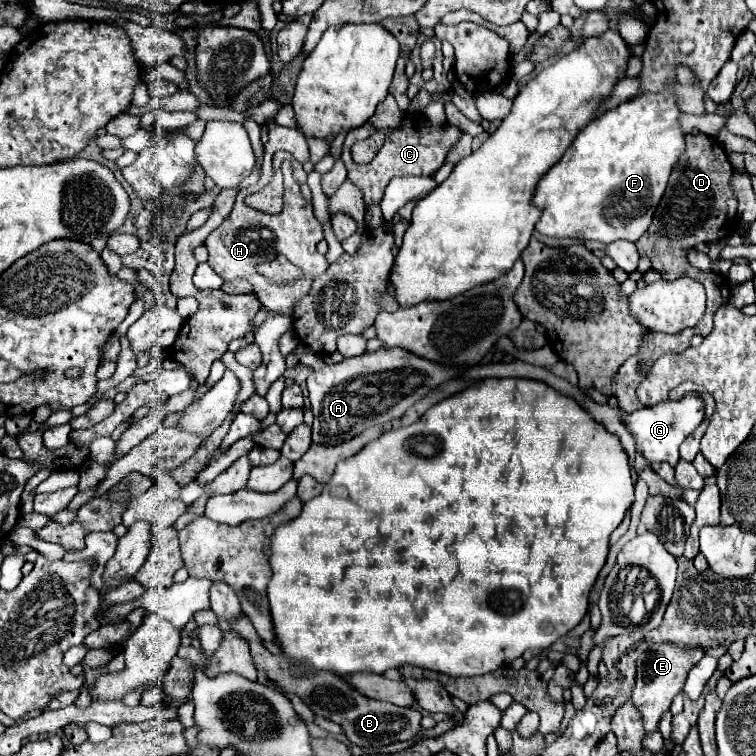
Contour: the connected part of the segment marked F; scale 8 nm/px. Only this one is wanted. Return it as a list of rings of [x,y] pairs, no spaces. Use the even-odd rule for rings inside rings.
[[[646,93],[592,119],[584,129],[580,129],[552,171],[538,181],[532,197],[532,205],[542,211],[536,231],[556,239],[568,237],[576,241],[602,243],[624,239],[636,243],[648,231],[654,211],[668,185],[672,167],[684,153],[684,133],[680,131],[678,117],[680,111],[670,93]]]

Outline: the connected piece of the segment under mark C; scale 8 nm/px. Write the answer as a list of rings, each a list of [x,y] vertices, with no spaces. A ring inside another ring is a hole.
[[[404,113],[398,127],[386,135],[386,141],[384,141],[382,149],[378,151],[376,159],[368,165],[356,165],[350,155],[352,143],[366,139],[374,131],[376,131],[376,127],[370,123],[366,123],[364,127],[358,127],[356,131],[350,131],[344,139],[344,151],[342,151],[342,161],[348,169],[348,179],[352,179],[352,183],[356,183],[356,187],[362,189],[362,199],[364,199],[366,209],[372,205],[378,205],[382,201],[384,189],[390,183],[390,179],[404,177],[404,175],[434,175],[444,165],[448,151],[462,137],[462,131],[450,123],[432,125],[424,113]]]

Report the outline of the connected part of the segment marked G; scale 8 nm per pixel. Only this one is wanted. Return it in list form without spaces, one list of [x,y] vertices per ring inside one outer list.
[[[686,393],[678,401],[668,399],[654,407],[644,407],[640,411],[634,411],[634,413],[626,415],[624,421],[634,431],[636,441],[642,445],[642,453],[648,459],[648,463],[666,461],[674,467],[680,459],[680,455],[678,455],[680,443],[704,421],[704,409],[706,409],[706,403],[700,397],[700,393]]]

